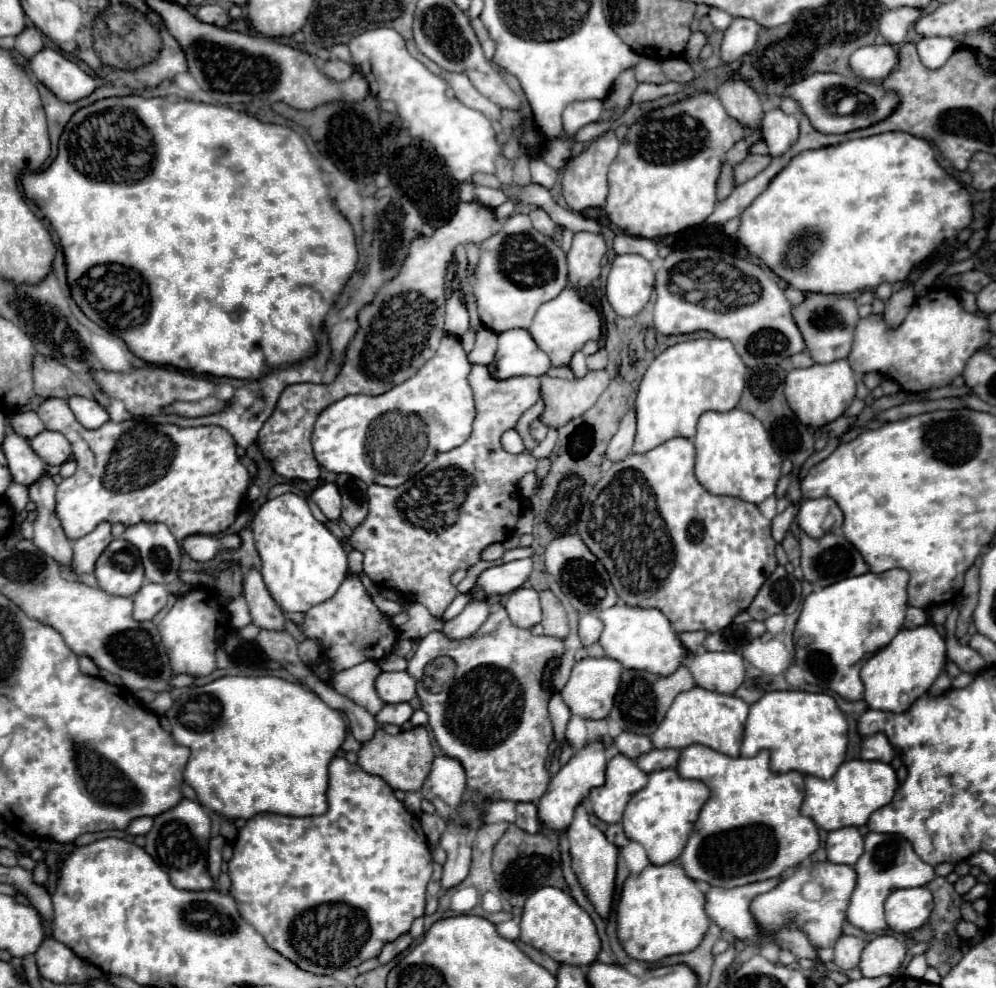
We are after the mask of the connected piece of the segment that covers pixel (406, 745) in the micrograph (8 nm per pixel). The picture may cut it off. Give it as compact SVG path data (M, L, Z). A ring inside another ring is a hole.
M424 726L402 730L398 734L388 734L384 728L378 728L374 740L366 742L358 752L358 766L374 776L380 776L394 790L416 792L422 788L426 776L430 774L434 760L434 752L430 746L430 738Z

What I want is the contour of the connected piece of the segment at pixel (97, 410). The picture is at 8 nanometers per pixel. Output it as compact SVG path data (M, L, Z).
M72 396L72 398L68 398L68 404L70 404L74 416L78 418L78 422L86 428L100 428L110 418L108 412L96 400Z

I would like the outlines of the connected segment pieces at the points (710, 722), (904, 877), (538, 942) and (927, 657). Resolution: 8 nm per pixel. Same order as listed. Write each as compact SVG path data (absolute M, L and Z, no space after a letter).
M694 686L690 692L682 692L682 696L676 696L664 722L658 726L658 732L654 732L652 744L654 748L678 748L678 750L684 750L692 744L702 744L728 756L740 756L746 716L748 704L738 696L718 694Z
M870 832L864 838L864 844L866 844L864 854L858 860L858 864L854 864L858 882L852 892L846 918L864 932L876 932L876 930L886 928L886 920L884 920L886 898L898 888L916 888L916 886L928 884L934 878L934 868L922 862L918 854L910 848L910 842L902 836Z
M540 888L538 892L534 892L534 896L528 896L522 912L520 930L520 940L524 944L530 944L532 948L548 954L560 964L570 966L588 968L596 962L596 956L602 946L590 914L584 908L580 908L568 892L560 888Z
M924 624L912 630L900 630L886 648L876 652L862 666L864 700L870 708L876 710L906 712L916 698L930 690L934 680L942 674L946 660L946 642L932 624Z

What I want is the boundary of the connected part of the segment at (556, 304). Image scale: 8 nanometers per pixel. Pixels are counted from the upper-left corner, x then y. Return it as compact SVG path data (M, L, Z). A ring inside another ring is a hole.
M568 286L558 298L542 304L542 308L538 310L532 326L528 328L534 342L550 356L552 366L568 366L574 352L582 350L586 342L594 340L600 342L604 336L604 318L600 314L598 308L594 308L592 304L588 304L578 290L574 290L572 286Z

